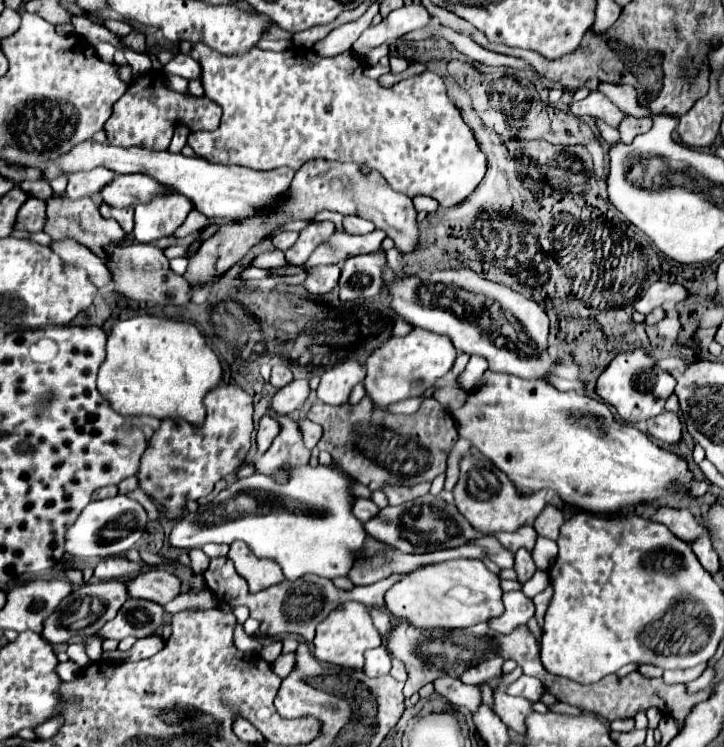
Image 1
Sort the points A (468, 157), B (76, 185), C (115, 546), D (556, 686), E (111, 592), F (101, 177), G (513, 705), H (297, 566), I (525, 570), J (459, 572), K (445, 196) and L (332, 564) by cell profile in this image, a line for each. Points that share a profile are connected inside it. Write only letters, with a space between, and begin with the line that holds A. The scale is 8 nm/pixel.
A K
B F
C
D
E
G
H L
I
J

